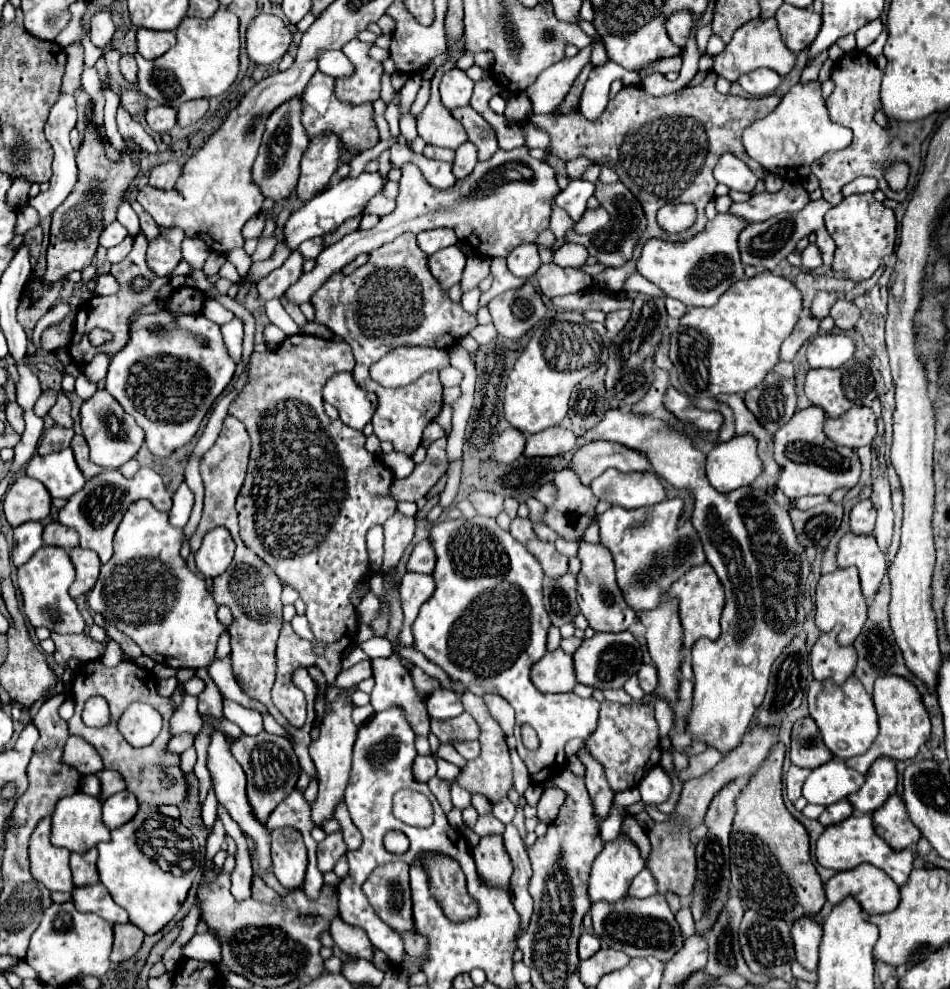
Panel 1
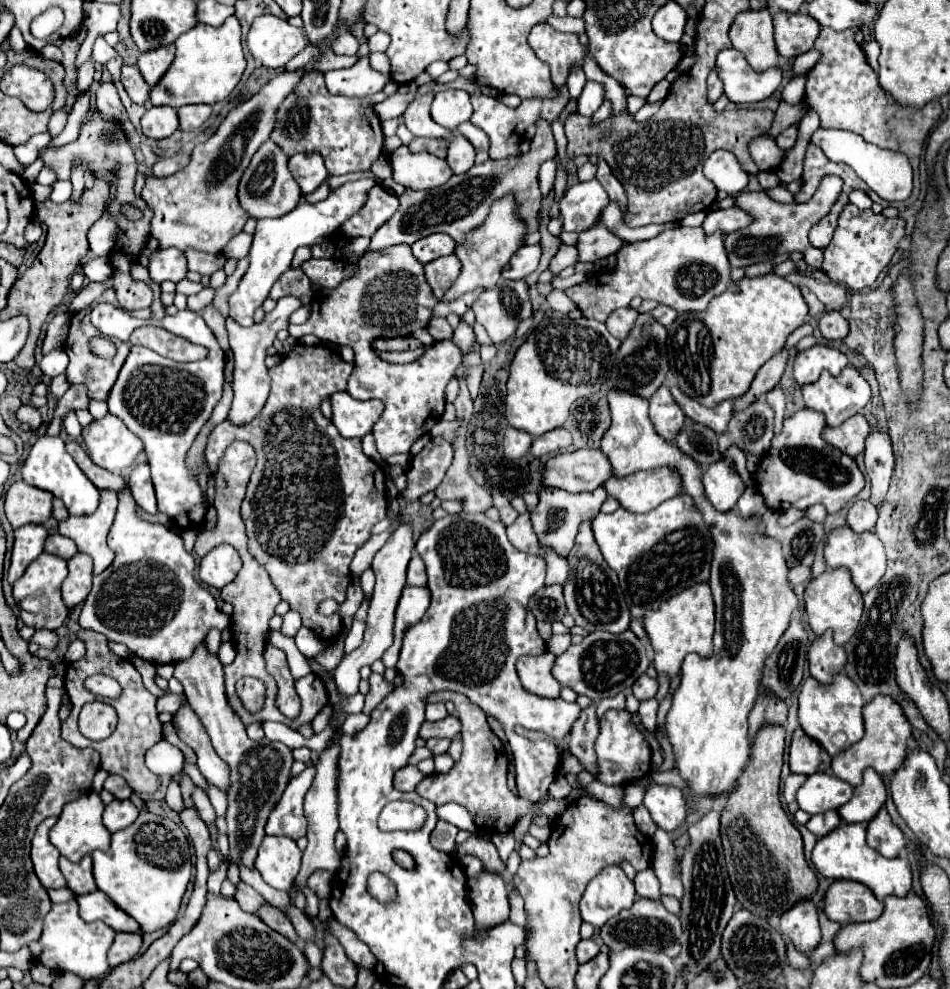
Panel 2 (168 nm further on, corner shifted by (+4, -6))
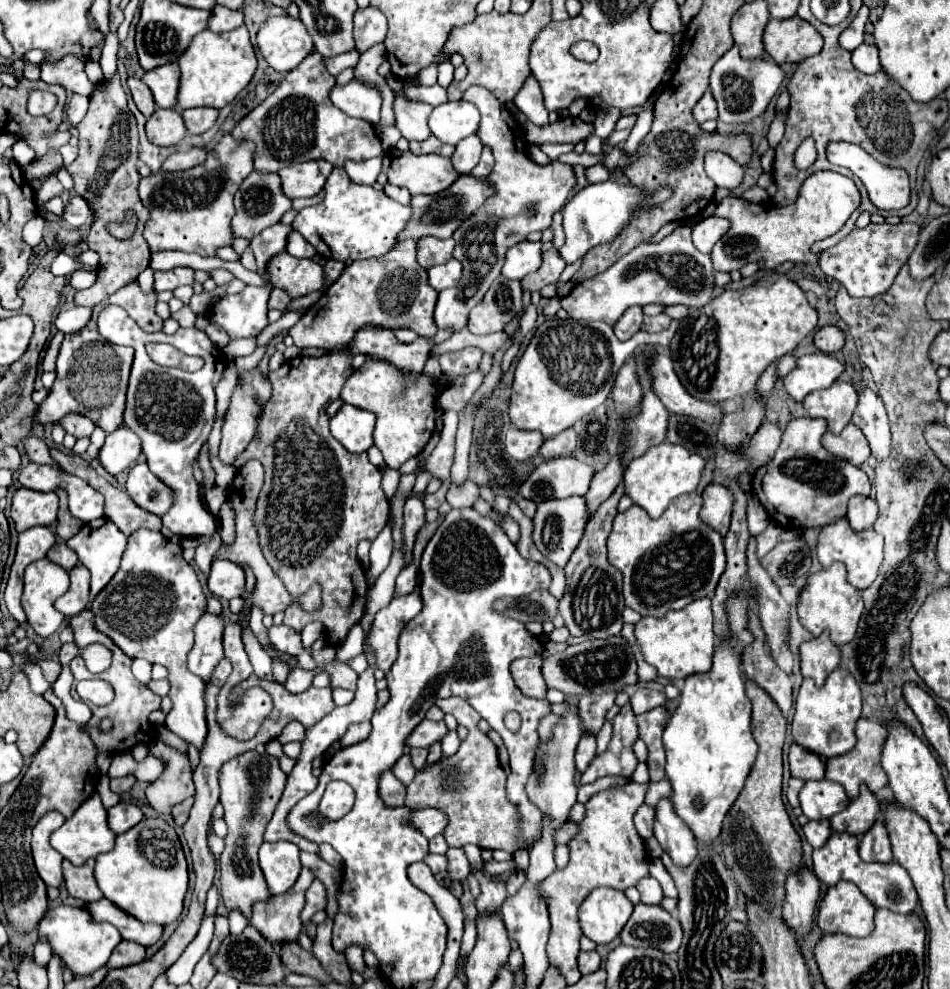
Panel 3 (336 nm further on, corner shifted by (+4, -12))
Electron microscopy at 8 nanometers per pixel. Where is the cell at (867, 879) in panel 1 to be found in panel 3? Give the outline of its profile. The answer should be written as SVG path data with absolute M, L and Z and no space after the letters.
M839 882L831 888L827 888L825 898L819 904L817 924L823 932L841 932L847 936L867 936L873 930L873 914L875 906L869 904L869 900L859 892L859 888L853 882Z

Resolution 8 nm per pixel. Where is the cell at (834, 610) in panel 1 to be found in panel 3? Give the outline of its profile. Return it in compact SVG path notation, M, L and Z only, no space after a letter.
M835 562L831 568L815 572L807 578L805 588L797 598L797 616L803 628L807 628L813 636L819 636L823 630L831 632L831 640L841 646L855 636L857 622L863 614L863 598L861 592L849 584L847 570L843 564Z

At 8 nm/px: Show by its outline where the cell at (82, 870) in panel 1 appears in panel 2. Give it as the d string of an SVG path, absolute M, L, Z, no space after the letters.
M85 856L81 862L73 864L67 858L59 858L59 868L67 880L67 886L79 896L79 894L89 894L97 890L93 872L91 872L91 856Z

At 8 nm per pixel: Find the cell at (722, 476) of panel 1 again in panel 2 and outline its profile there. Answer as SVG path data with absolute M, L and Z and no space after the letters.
M729 456L709 464L703 474L703 486L709 502L719 512L731 510L745 490L745 484L735 470L735 462Z

